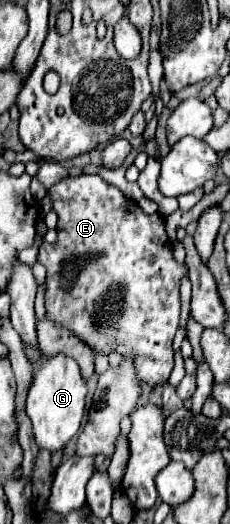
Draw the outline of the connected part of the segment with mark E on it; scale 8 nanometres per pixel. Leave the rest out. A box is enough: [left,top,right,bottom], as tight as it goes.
[39,175,187,387]

